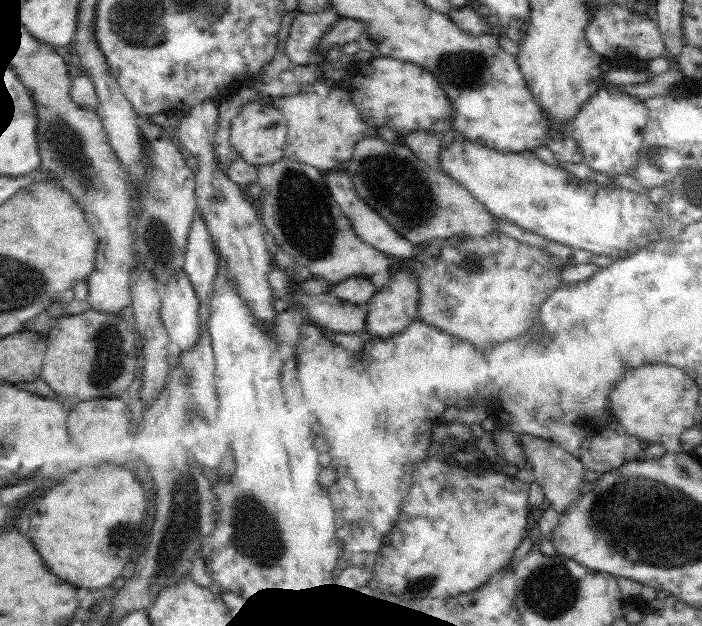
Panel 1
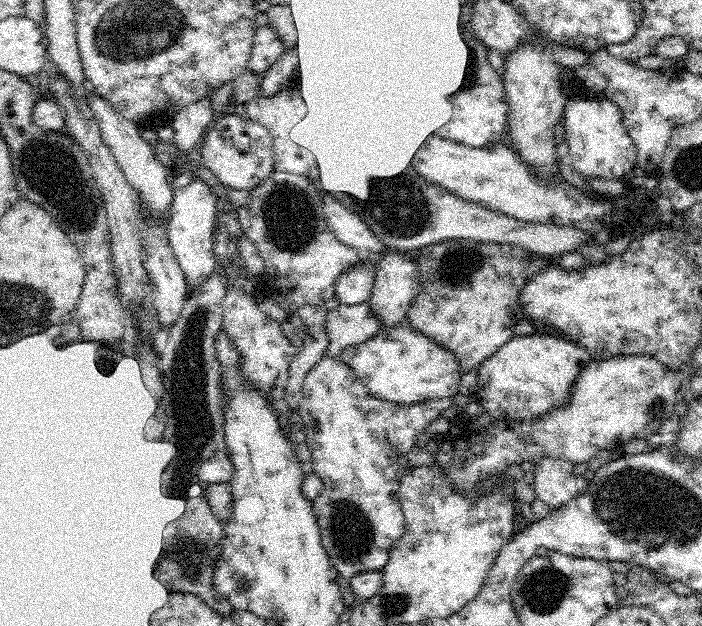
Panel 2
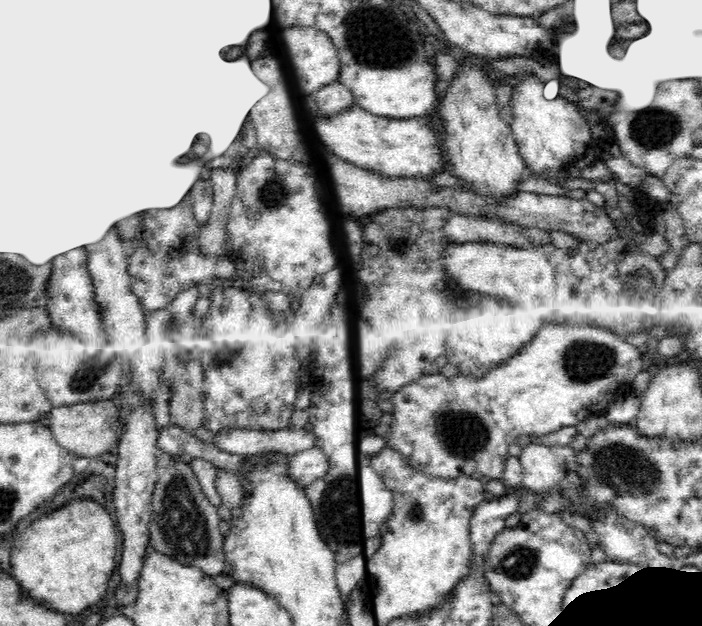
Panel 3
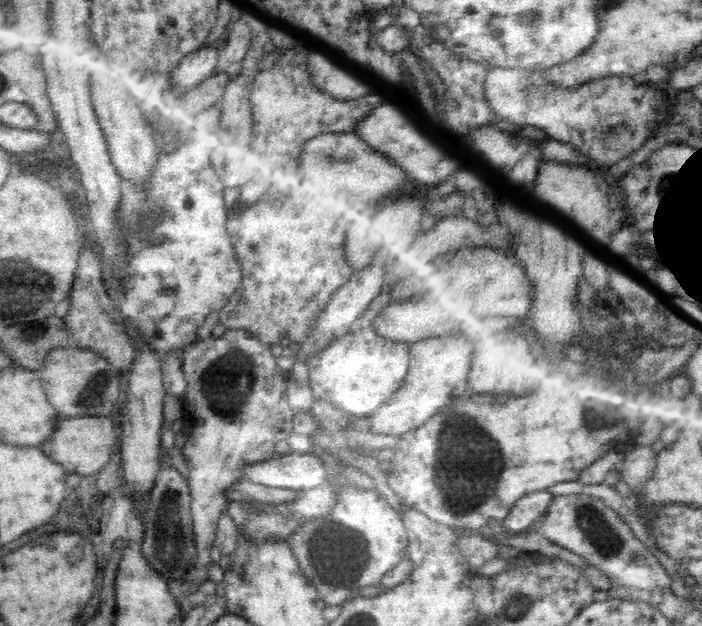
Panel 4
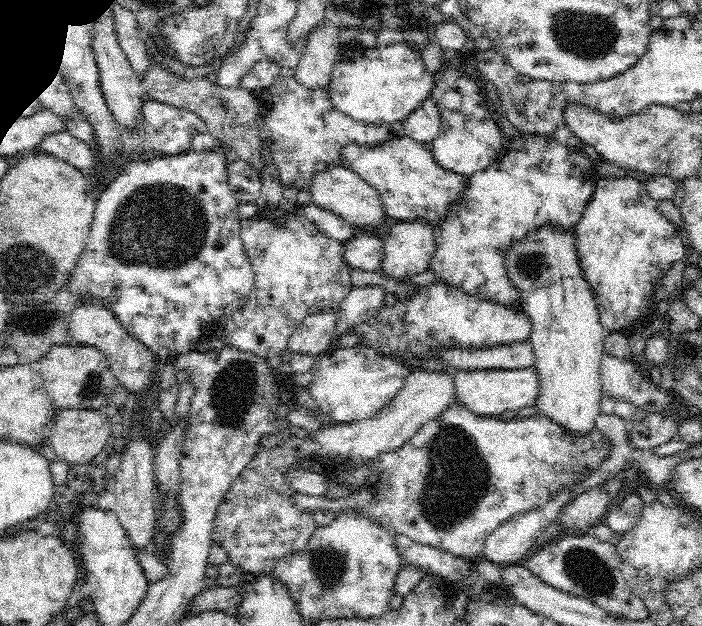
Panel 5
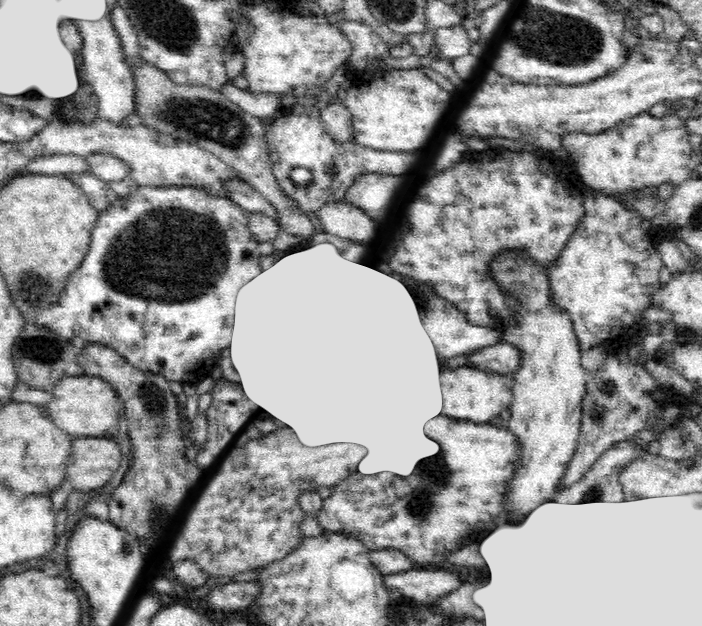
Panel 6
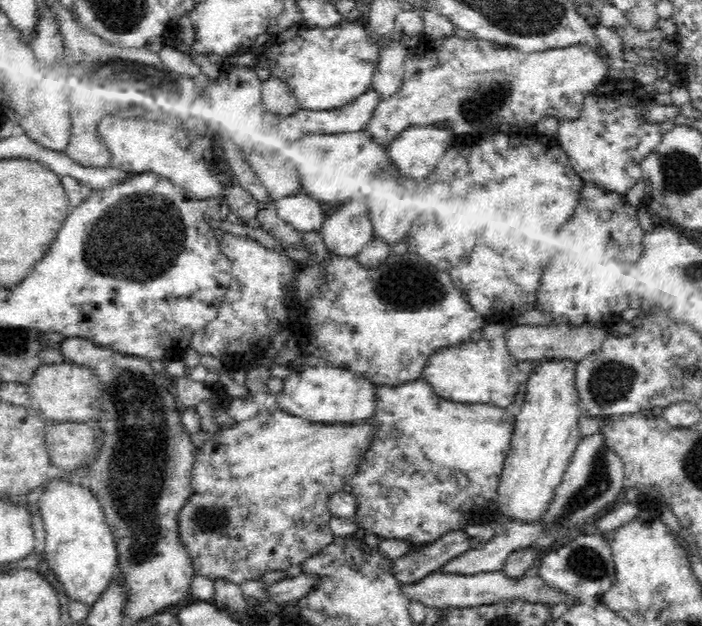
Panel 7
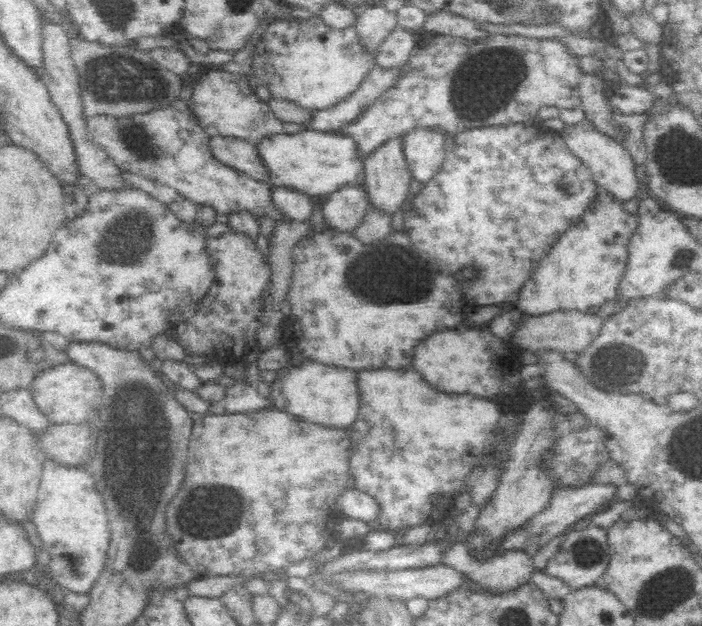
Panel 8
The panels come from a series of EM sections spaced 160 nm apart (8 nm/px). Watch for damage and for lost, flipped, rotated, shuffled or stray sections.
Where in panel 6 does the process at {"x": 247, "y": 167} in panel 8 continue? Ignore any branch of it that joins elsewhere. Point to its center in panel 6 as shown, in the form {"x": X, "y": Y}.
{"x": 340, "y": 220}

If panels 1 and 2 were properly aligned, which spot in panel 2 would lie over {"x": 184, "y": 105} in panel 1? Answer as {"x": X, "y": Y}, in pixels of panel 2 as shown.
{"x": 166, "y": 123}

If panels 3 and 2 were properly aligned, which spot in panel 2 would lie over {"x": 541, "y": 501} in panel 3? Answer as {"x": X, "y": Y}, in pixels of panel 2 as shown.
{"x": 563, "y": 534}

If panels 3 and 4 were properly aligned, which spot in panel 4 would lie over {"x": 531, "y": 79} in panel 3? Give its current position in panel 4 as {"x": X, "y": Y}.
{"x": 557, "y": 140}

